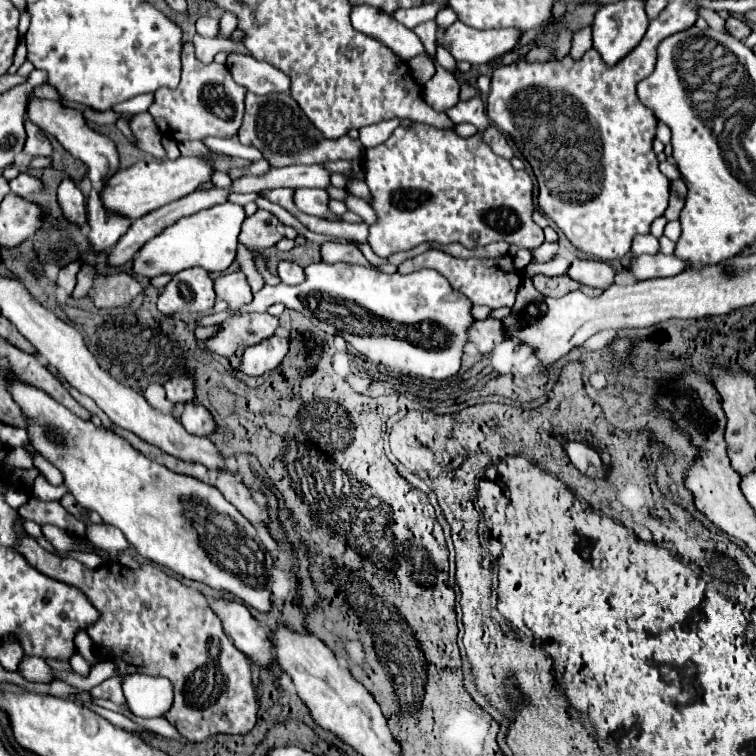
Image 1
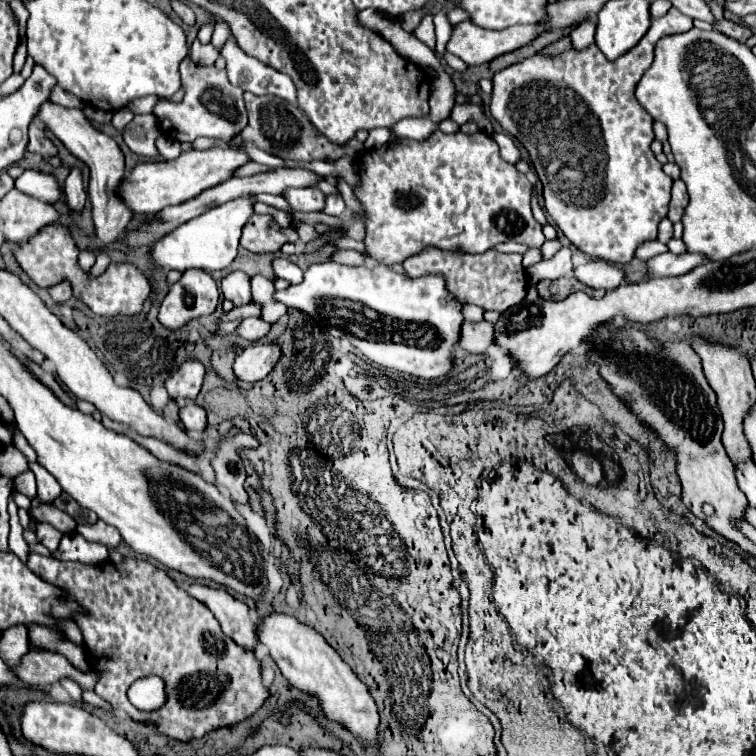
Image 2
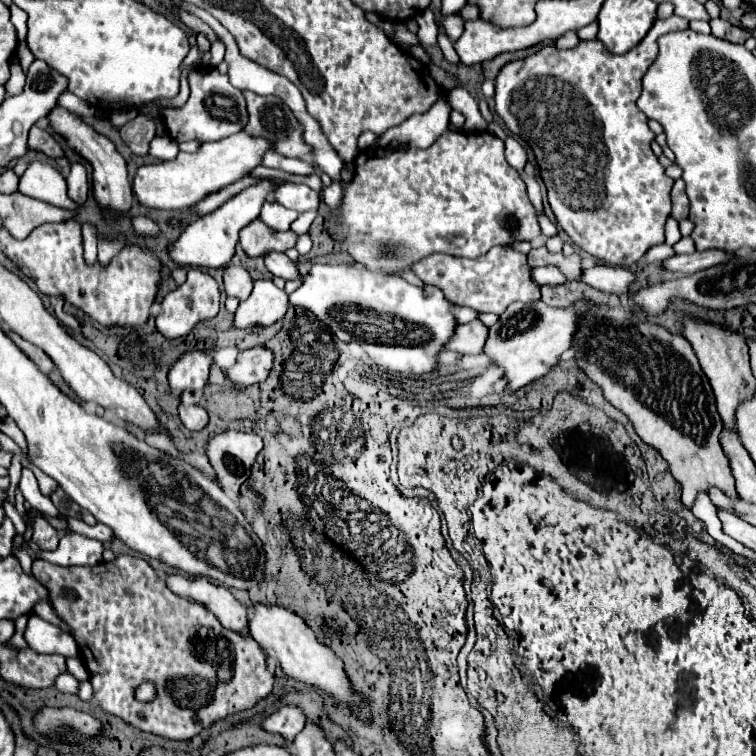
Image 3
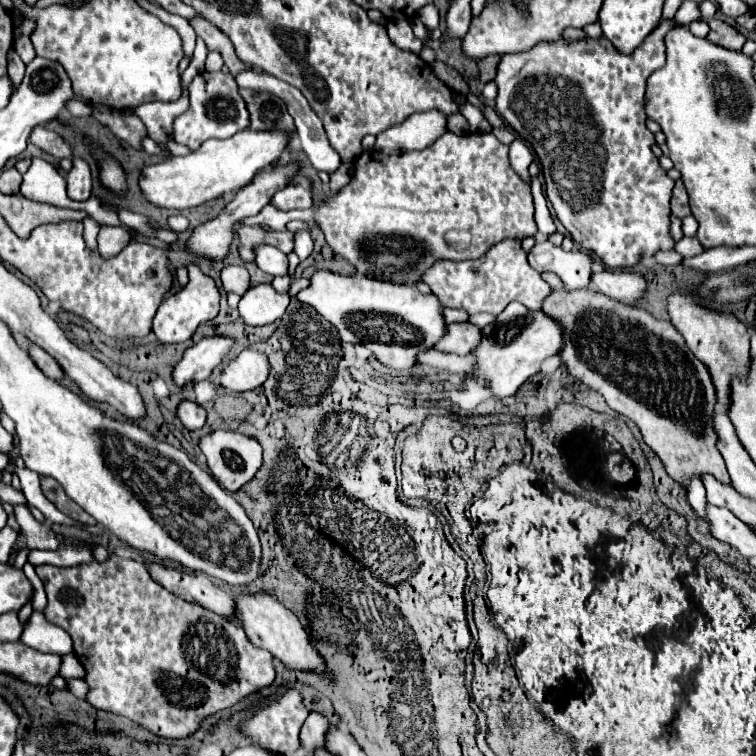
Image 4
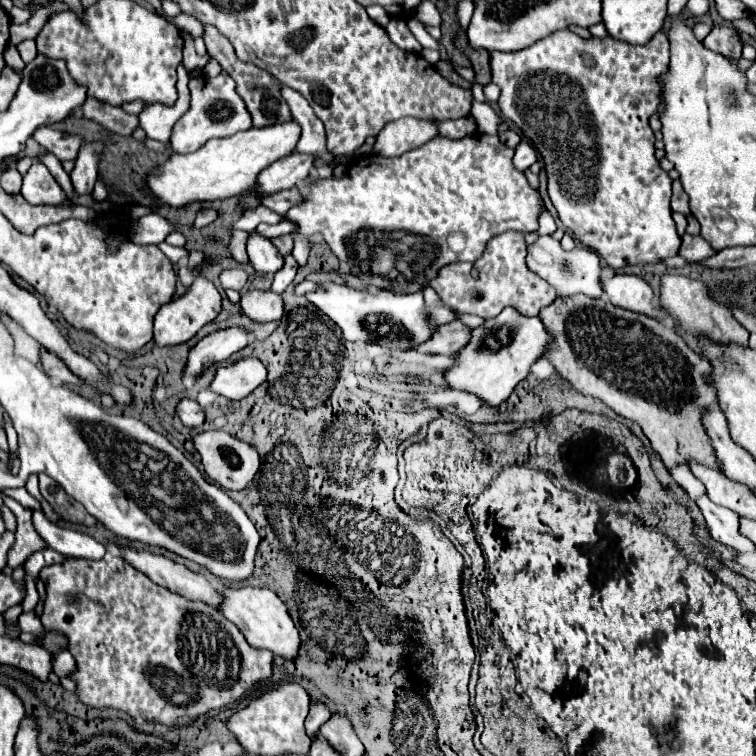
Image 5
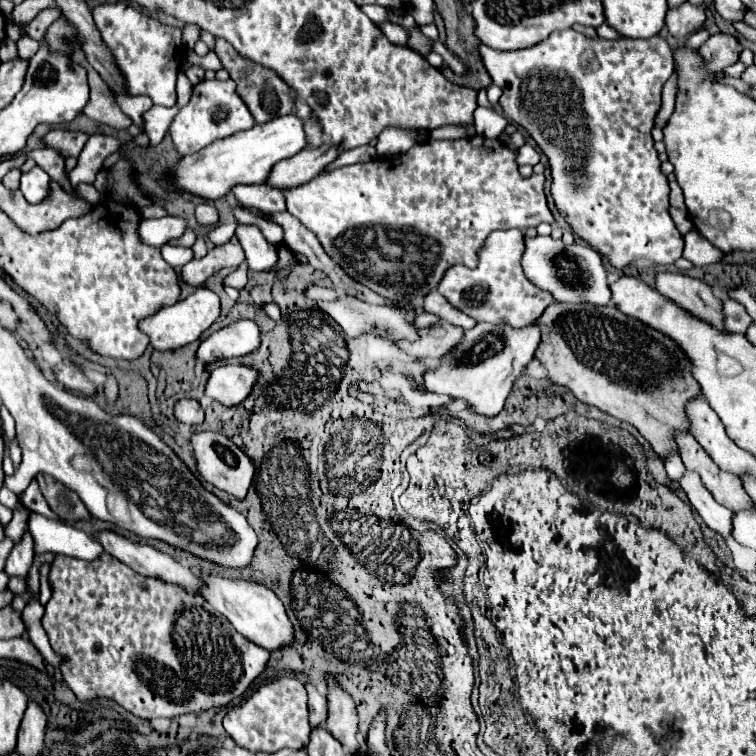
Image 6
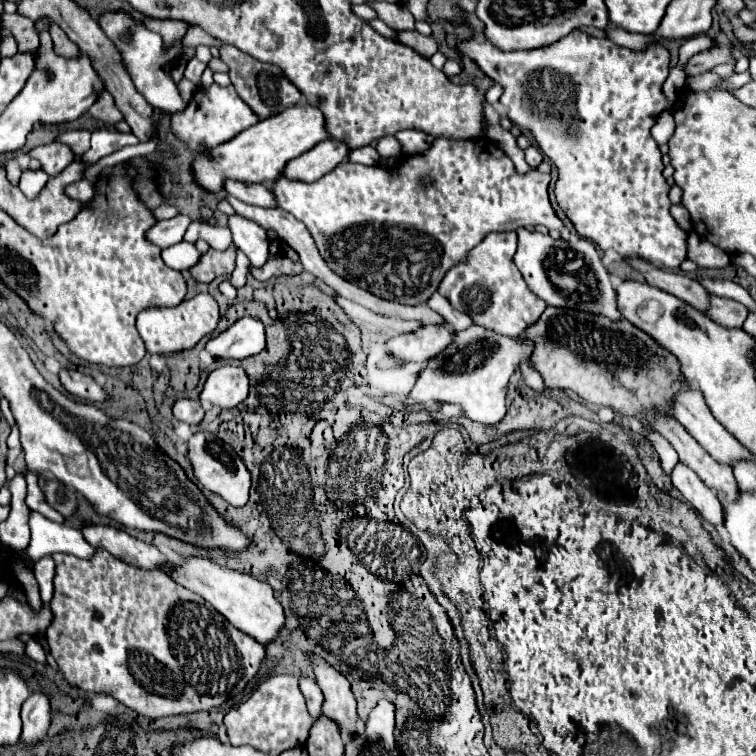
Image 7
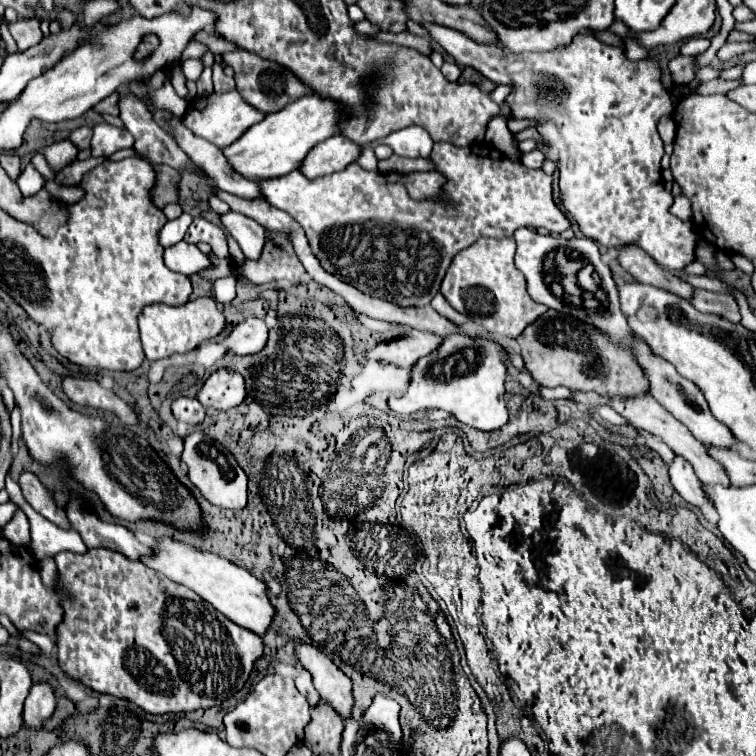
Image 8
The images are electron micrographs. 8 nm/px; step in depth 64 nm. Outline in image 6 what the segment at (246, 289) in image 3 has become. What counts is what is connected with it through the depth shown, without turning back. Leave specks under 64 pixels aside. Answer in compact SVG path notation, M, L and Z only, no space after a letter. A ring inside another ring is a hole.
M242 262L234 272L230 272L230 274L226 276L224 284L226 284L226 286L232 286L232 288L236 288L236 290L242 290L242 288L246 286L246 272L248 272L248 264Z

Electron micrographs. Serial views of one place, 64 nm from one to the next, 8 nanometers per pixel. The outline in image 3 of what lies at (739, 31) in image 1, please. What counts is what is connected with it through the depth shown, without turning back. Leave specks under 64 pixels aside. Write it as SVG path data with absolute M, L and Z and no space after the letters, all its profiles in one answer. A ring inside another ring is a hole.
M722 18L710 20L710 28L712 28L712 36L718 36L718 38L732 42L732 44L744 44L750 38L748 30L734 26L734 24L730 24L728 20L722 20Z

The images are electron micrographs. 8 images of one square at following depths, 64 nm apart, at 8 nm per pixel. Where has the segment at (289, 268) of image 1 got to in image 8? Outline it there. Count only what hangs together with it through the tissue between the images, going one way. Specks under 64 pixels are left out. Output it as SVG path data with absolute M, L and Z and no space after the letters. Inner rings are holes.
M226 212L220 216L222 220L222 226L228 234L234 236L234 240L240 244L242 252L246 258L256 258L260 256L262 252L262 246L264 246L264 228L254 222L252 218L244 216L244 214L238 214L238 212Z

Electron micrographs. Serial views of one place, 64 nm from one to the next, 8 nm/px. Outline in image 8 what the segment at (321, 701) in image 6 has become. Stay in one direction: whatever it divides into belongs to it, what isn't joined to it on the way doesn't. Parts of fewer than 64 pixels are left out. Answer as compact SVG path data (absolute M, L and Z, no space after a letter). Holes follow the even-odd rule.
M300 670L298 672L298 676L296 676L296 688L308 698L308 702L312 704L312 706L316 706L318 702L320 702L320 694L316 692L316 688L314 688L314 684L312 684L312 676L310 676L310 672L308 670Z

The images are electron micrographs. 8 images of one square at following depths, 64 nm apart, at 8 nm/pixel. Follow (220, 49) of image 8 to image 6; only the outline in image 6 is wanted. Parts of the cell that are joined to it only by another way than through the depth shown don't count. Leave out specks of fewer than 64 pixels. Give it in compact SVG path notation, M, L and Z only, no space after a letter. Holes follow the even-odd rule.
M186 26L182 30L182 42L186 48L194 48L194 44L200 40L200 28L198 26Z

